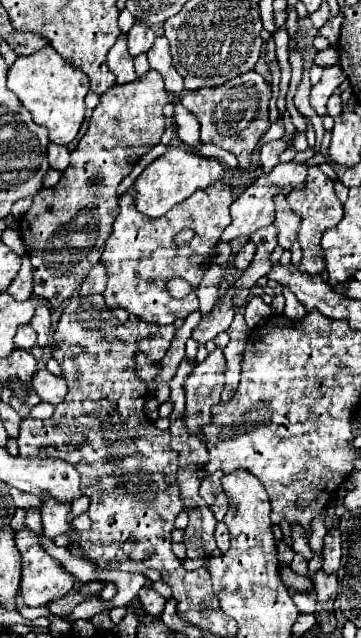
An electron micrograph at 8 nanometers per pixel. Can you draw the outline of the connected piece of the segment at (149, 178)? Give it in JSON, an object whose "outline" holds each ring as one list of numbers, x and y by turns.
{"outline":[[171,147,165,155,157,157,149,167,143,169,143,173,137,177,137,209,149,217,161,217,177,203,189,199,195,191,205,189,213,185,215,181,221,181,225,175,225,167,217,159,201,157,193,151]]}

